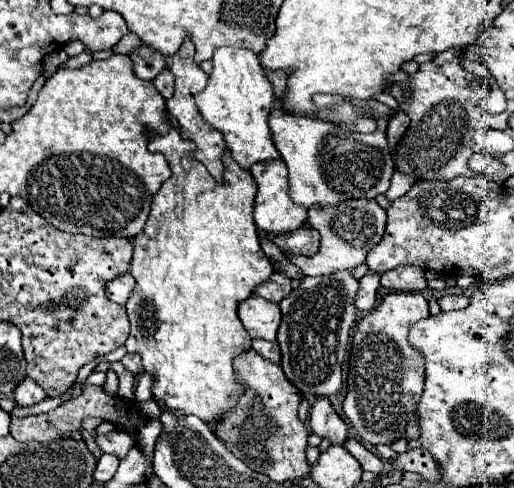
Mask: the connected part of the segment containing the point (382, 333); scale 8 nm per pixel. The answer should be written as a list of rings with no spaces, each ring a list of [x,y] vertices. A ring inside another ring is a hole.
[[[387,293],[353,329],[343,411],[369,445],[389,445],[403,437],[407,421],[417,413],[425,379],[423,355],[407,343],[407,333],[411,325],[425,319],[425,315],[429,315],[429,305],[421,293]]]

